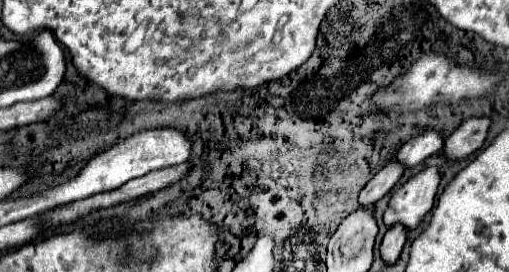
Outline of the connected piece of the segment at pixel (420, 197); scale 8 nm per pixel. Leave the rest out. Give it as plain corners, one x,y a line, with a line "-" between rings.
434,165
412,175
398,191
392,193
392,199
384,213
386,227
394,223
402,223
408,231
418,227
422,217
434,205
438,185
440,185
440,169

